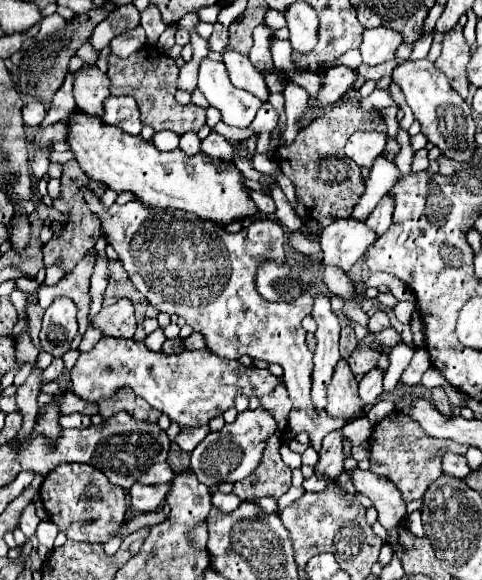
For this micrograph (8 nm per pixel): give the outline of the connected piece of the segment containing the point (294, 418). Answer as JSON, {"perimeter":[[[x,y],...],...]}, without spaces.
{"perimeter":[[[88,184],[80,190],[86,206],[102,222],[102,232],[122,260],[134,288],[142,292],[152,306],[160,312],[182,316],[186,324],[204,334],[208,350],[222,358],[240,358],[248,354],[258,360],[276,362],[284,368],[282,382],[292,400],[288,430],[294,436],[308,432],[310,444],[320,450],[322,438],[328,432],[366,416],[364,411],[350,420],[334,419],[326,416],[326,412],[314,412],[310,404],[312,352],[306,348],[300,322],[312,312],[314,296],[302,294],[292,304],[274,304],[258,296],[254,288],[256,268],[262,260],[284,260],[284,228],[278,220],[254,220],[248,228],[230,234],[222,226],[184,210],[144,208],[138,200],[104,208],[100,196]]]}

